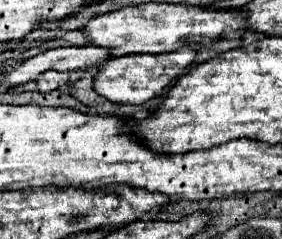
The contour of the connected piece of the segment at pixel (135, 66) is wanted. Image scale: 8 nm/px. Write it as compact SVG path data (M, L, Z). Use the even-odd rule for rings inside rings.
M184 45L170 53L136 53L136 55L124 55L106 61L100 65L96 77L94 77L94 91L102 95L104 99L112 103L130 103L130 105L142 105L150 101L152 97L162 95L162 91L174 83L184 71L188 71L194 63L196 51L190 45Z

